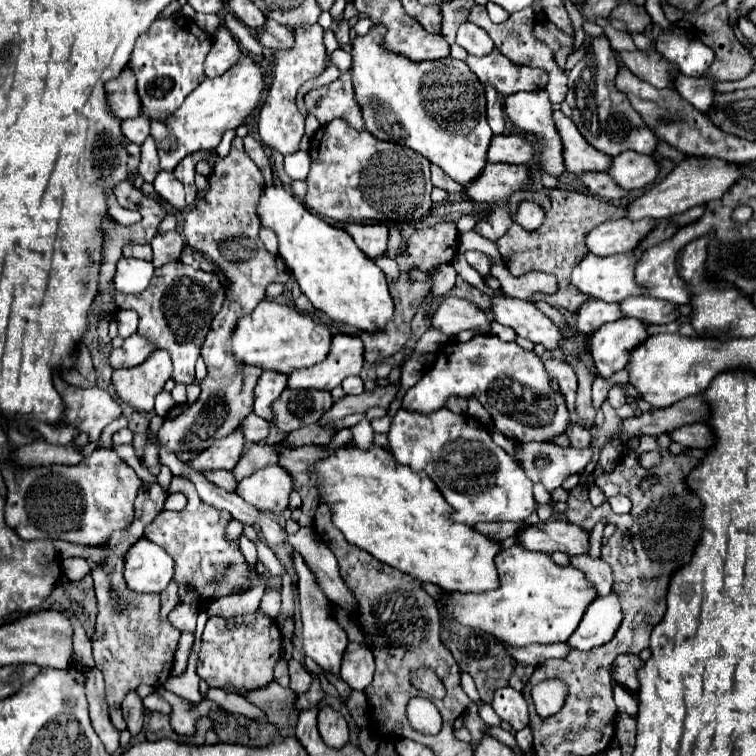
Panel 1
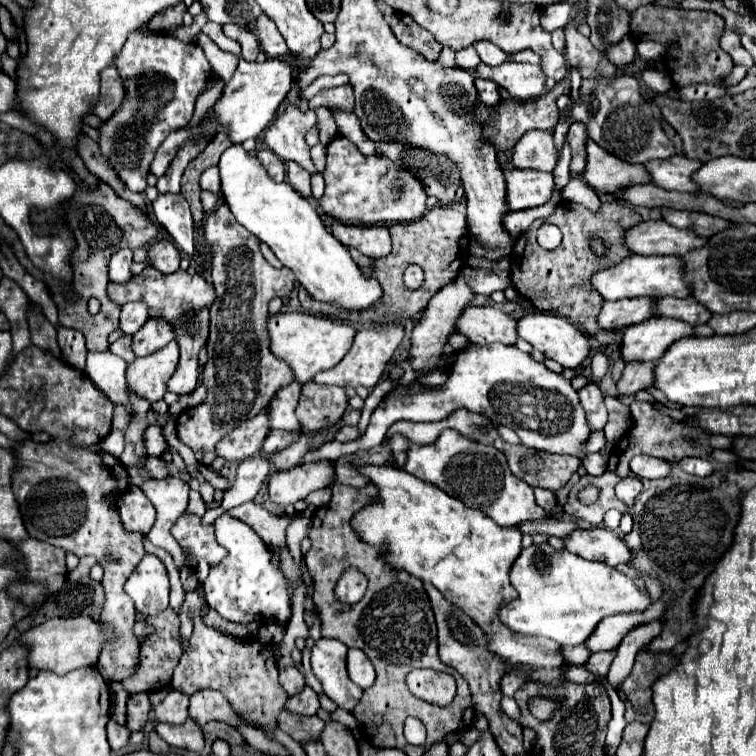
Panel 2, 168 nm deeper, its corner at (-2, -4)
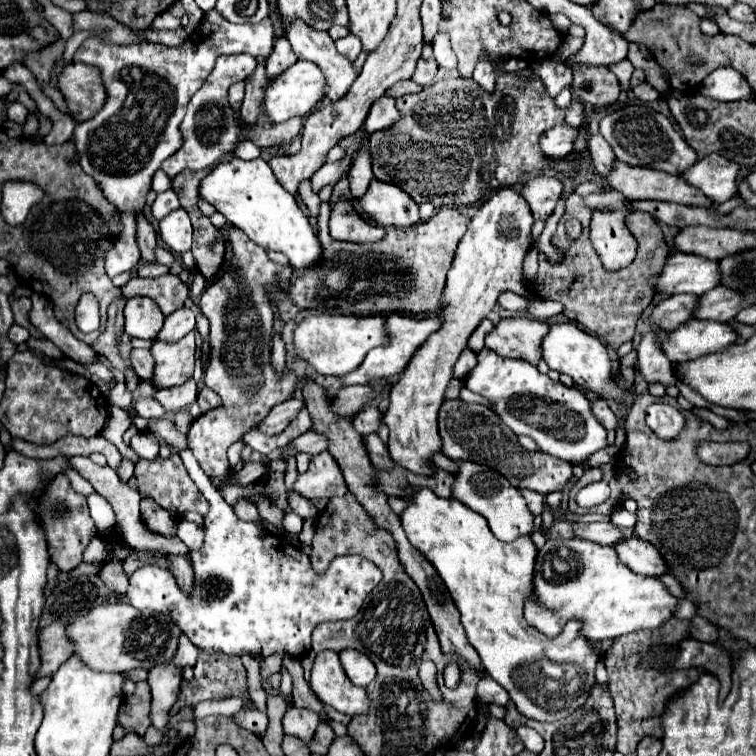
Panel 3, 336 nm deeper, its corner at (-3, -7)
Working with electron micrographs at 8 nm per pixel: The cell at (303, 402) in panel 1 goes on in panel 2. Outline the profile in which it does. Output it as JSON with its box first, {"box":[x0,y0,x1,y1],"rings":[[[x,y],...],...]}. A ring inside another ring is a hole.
{"box":[296,382,348,430],"rings":[[[308,382],[302,386],[296,416],[300,420],[302,430],[320,430],[340,420],[346,408],[348,398],[344,394],[344,388]]]}

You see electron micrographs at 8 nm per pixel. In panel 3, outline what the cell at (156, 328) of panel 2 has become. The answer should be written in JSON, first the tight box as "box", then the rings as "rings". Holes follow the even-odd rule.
{"box":[157,309,195,341],"rings":[[[177,309],[175,313],[171,313],[169,317],[165,317],[165,325],[159,331],[157,339],[159,341],[179,341],[183,339],[187,333],[191,333],[195,329],[195,315],[191,309]]]}

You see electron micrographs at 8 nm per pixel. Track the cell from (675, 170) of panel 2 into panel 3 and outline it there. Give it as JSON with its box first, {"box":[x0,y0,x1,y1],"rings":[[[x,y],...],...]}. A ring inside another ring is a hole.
{"box":[683,155,741,203],"rings":[[[709,155],[697,161],[691,169],[687,169],[683,173],[683,179],[699,187],[715,203],[725,203],[735,195],[739,195],[739,189],[737,189],[739,169],[741,167],[737,167],[737,163],[721,155]]]}

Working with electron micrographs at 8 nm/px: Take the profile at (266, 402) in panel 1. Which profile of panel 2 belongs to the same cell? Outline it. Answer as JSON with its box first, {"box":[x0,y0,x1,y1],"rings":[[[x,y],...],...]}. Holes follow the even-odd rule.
{"box":[268,382,300,432],"rings":[[[292,382],[280,388],[276,396],[268,404],[268,422],[272,428],[278,430],[290,430],[296,432],[300,430],[300,424],[294,416],[294,408],[298,404],[298,394],[300,394],[300,384]]]}

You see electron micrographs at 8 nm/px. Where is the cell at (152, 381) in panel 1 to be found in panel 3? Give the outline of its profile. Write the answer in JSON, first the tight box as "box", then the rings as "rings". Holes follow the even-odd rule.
{"box":[151,333,195,387],"rings":[[[189,333],[177,343],[159,343],[153,341],[151,353],[157,361],[155,365],[155,377],[153,383],[163,387],[173,387],[185,383],[189,377],[193,377],[195,369],[195,335]]]}

